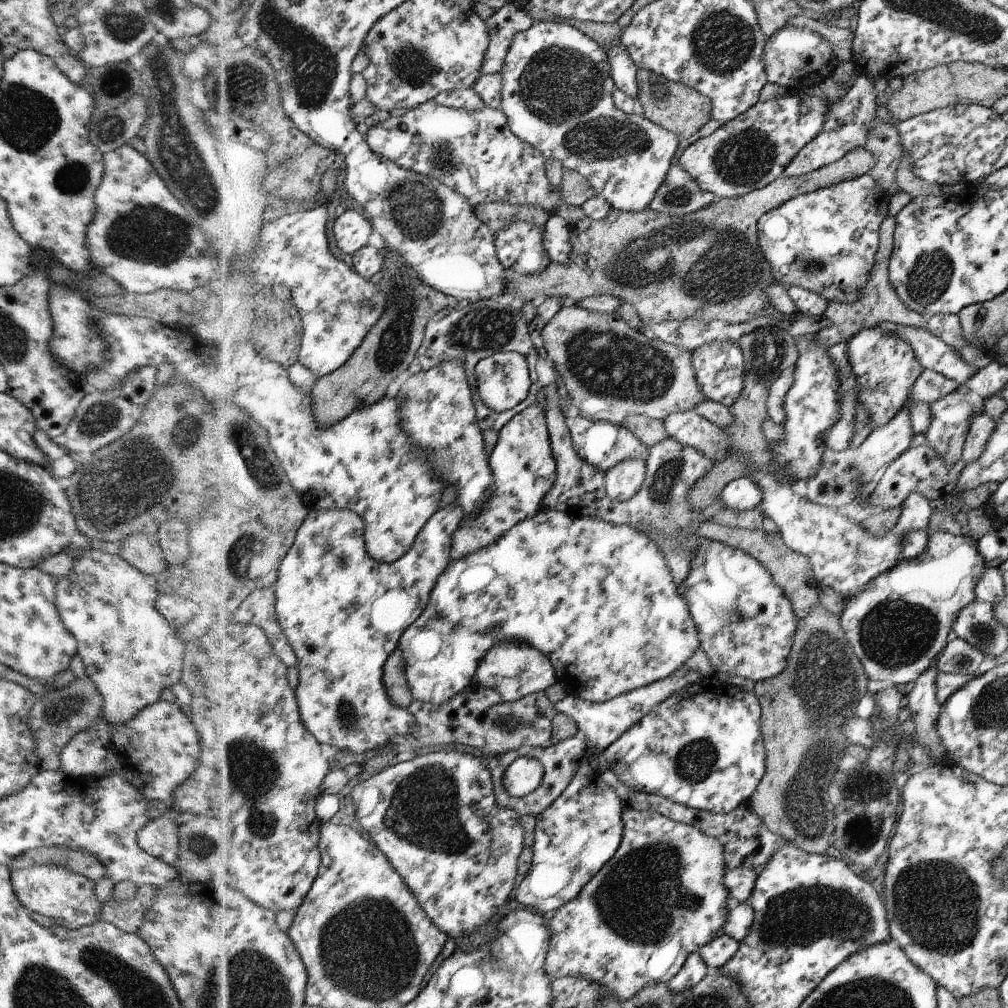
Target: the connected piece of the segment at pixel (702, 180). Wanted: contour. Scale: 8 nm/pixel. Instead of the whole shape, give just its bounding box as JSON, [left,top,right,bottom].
[678,95,830,197]

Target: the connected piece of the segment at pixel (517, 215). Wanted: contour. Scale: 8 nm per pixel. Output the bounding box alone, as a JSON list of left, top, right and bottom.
[474,203,551,232]

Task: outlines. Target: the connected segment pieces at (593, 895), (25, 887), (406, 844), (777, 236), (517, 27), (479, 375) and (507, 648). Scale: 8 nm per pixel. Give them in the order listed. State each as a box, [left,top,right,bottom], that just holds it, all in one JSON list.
[[545,807,733,1001],[11,864,103,931],[352,751,524,943],[758,174,889,303],[482,3,534,74],[475,351,532,412],[473,639,556,702]]

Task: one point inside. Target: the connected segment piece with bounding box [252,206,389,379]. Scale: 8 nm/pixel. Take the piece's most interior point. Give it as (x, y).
(339, 307)

